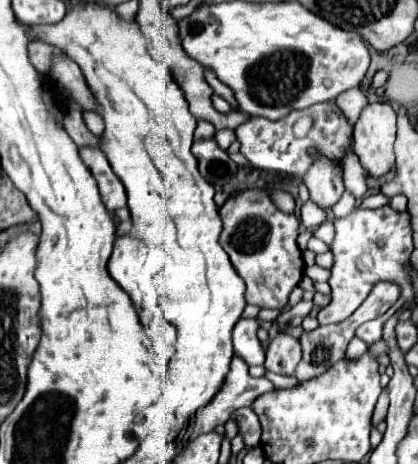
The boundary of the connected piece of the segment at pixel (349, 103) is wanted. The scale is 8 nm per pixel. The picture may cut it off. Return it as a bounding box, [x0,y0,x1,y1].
[335,88,367,124]

